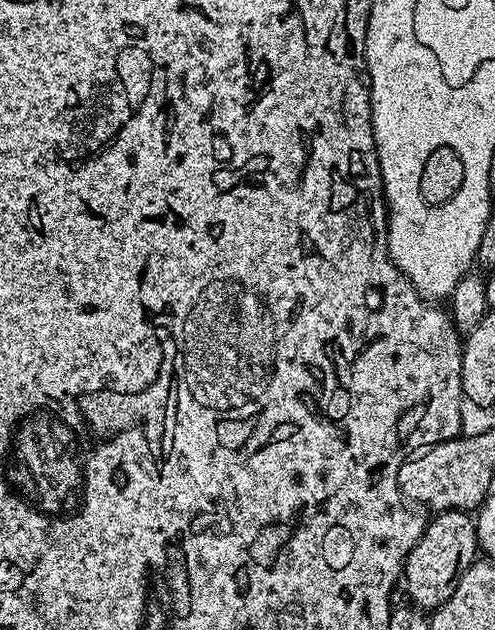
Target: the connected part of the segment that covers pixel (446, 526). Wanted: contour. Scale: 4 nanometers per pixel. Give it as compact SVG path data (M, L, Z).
M443 511L426 522L415 549L405 562L403 583L409 586L408 602L418 609L442 607L459 586L459 577L478 558L477 525L472 514L463 511Z

